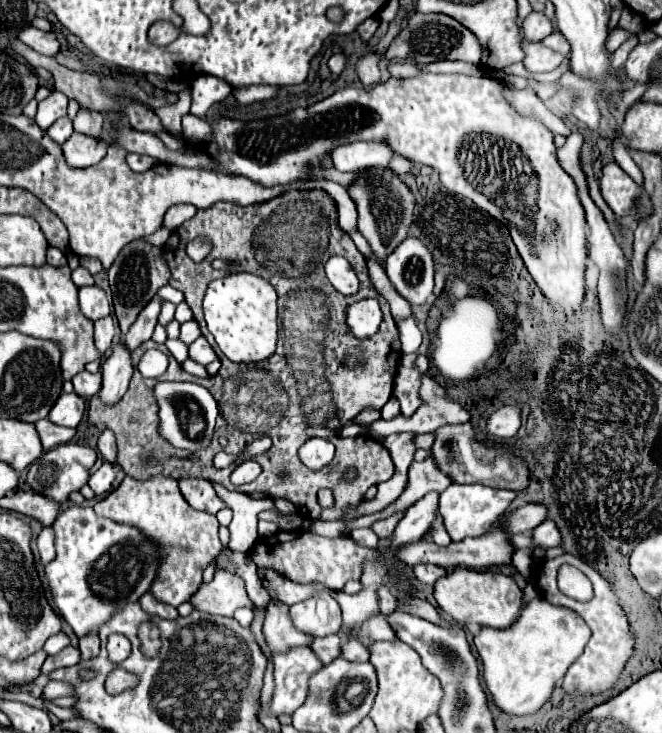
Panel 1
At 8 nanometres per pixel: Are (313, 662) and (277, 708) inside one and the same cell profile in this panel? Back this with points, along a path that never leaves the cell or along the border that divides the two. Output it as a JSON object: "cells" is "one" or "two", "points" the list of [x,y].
{"cells":"one","points":[[288,664],[280,677]]}

